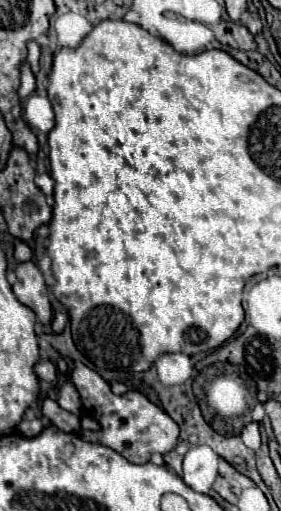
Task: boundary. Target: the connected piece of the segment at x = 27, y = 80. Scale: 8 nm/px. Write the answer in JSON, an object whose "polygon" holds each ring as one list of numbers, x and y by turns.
{"polygon":[[27,61,21,65,21,86,18,90,18,96,21,100,25,100,36,89,35,75,32,73,31,68]]}

